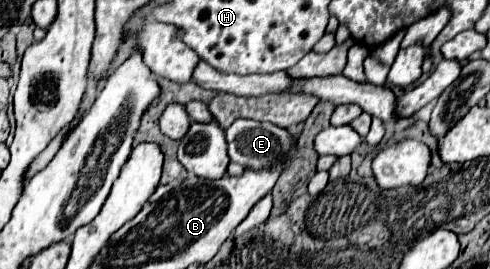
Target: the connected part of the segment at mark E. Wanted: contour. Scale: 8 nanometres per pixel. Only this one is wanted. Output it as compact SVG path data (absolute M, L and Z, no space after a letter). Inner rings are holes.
M249 118L235 120L227 130L227 144L229 144L229 158L231 162L237 162L251 170L263 170L277 164L289 164L289 154L297 152L297 140L291 136L291 132L283 126L271 124L271 122L257 122Z

